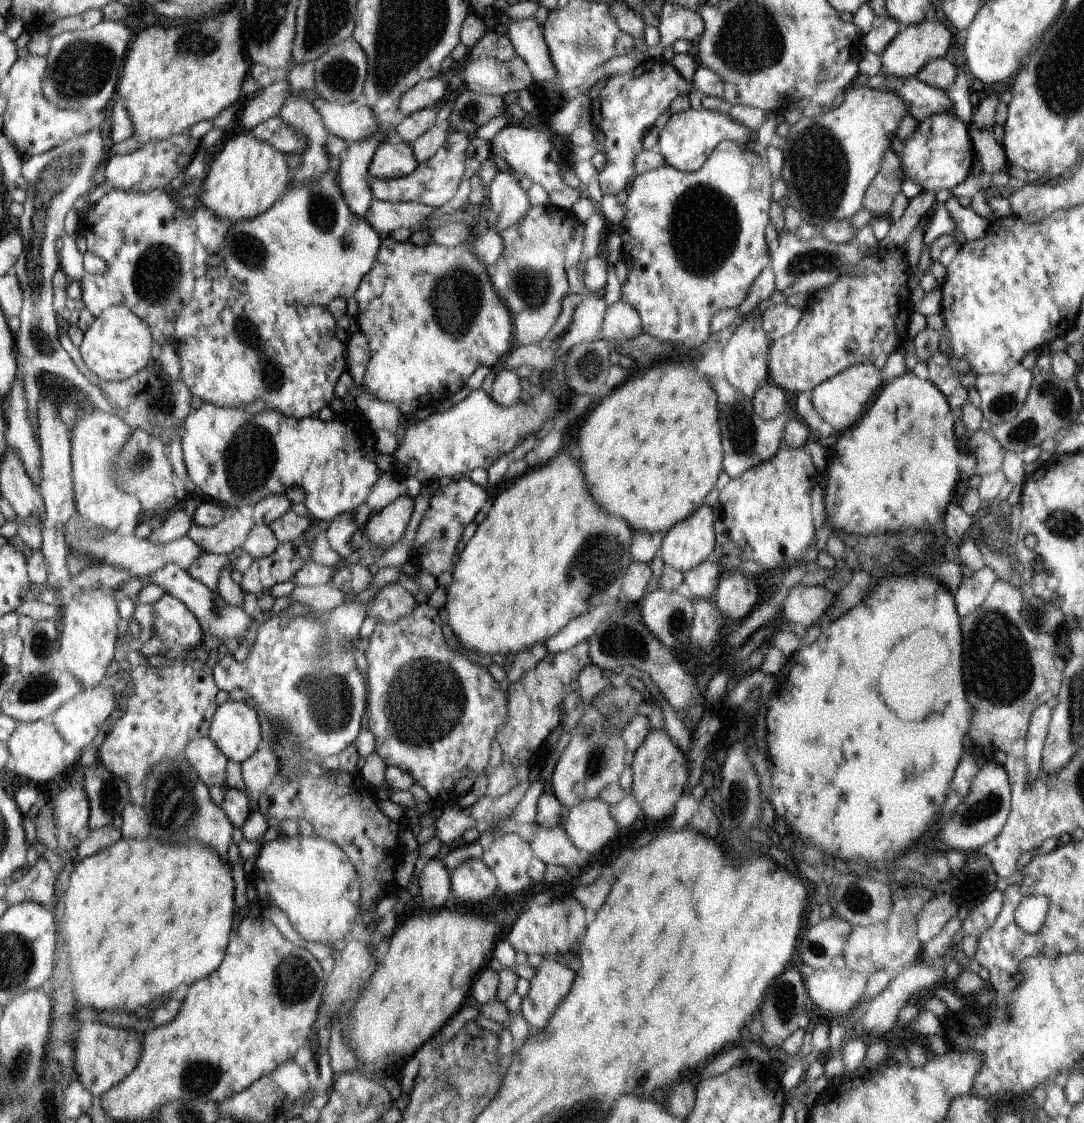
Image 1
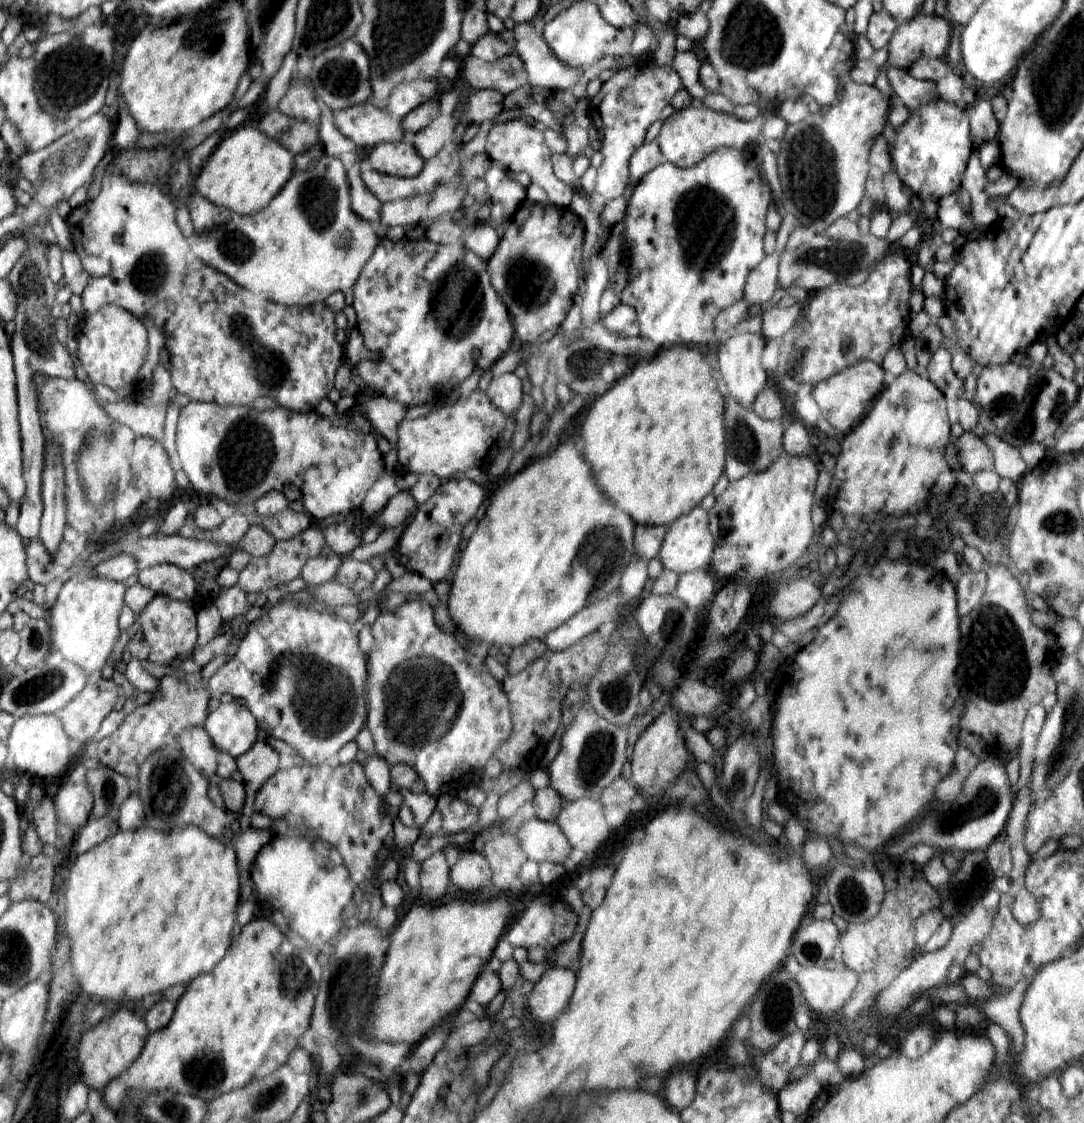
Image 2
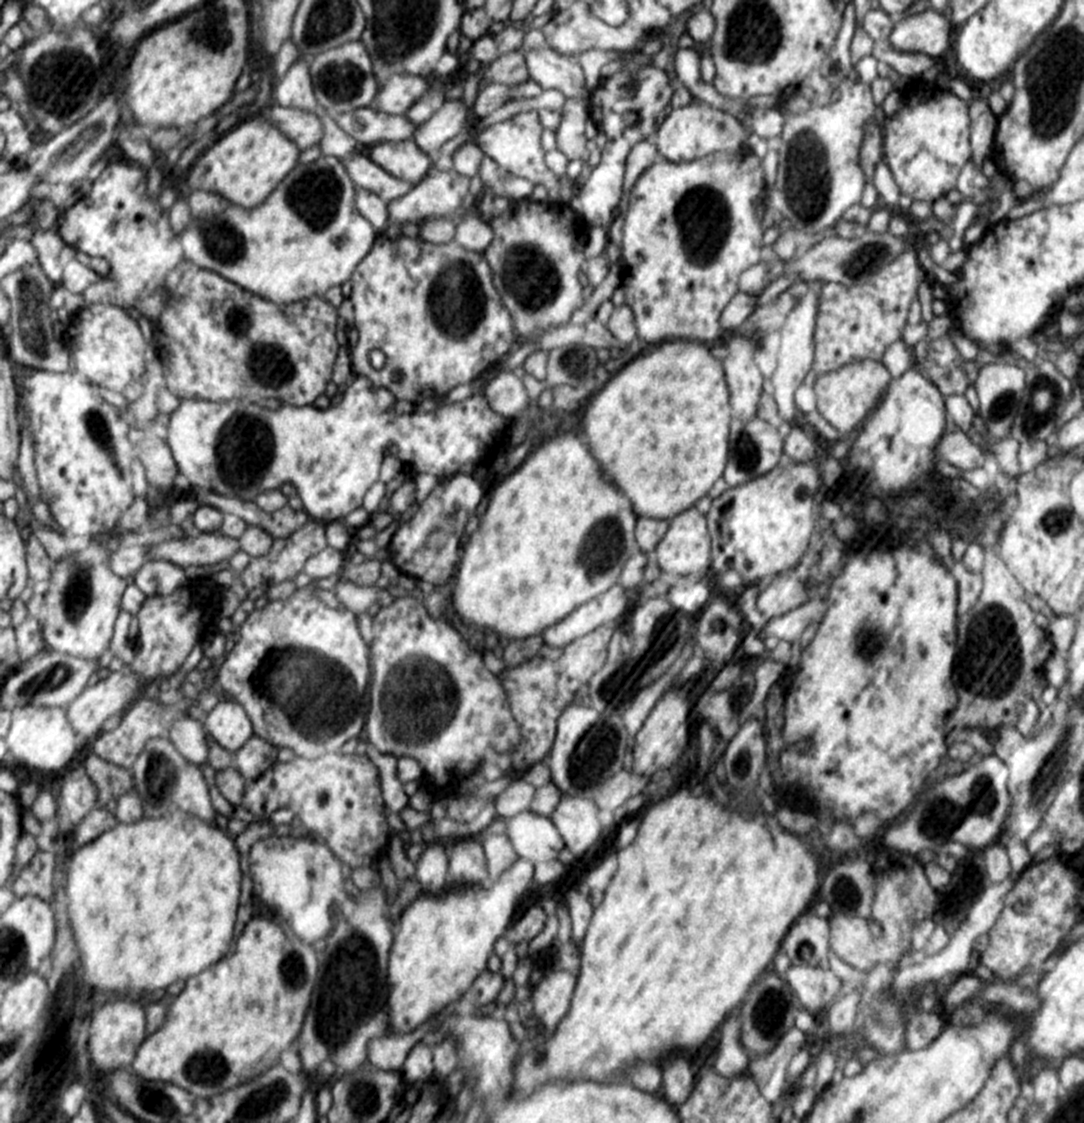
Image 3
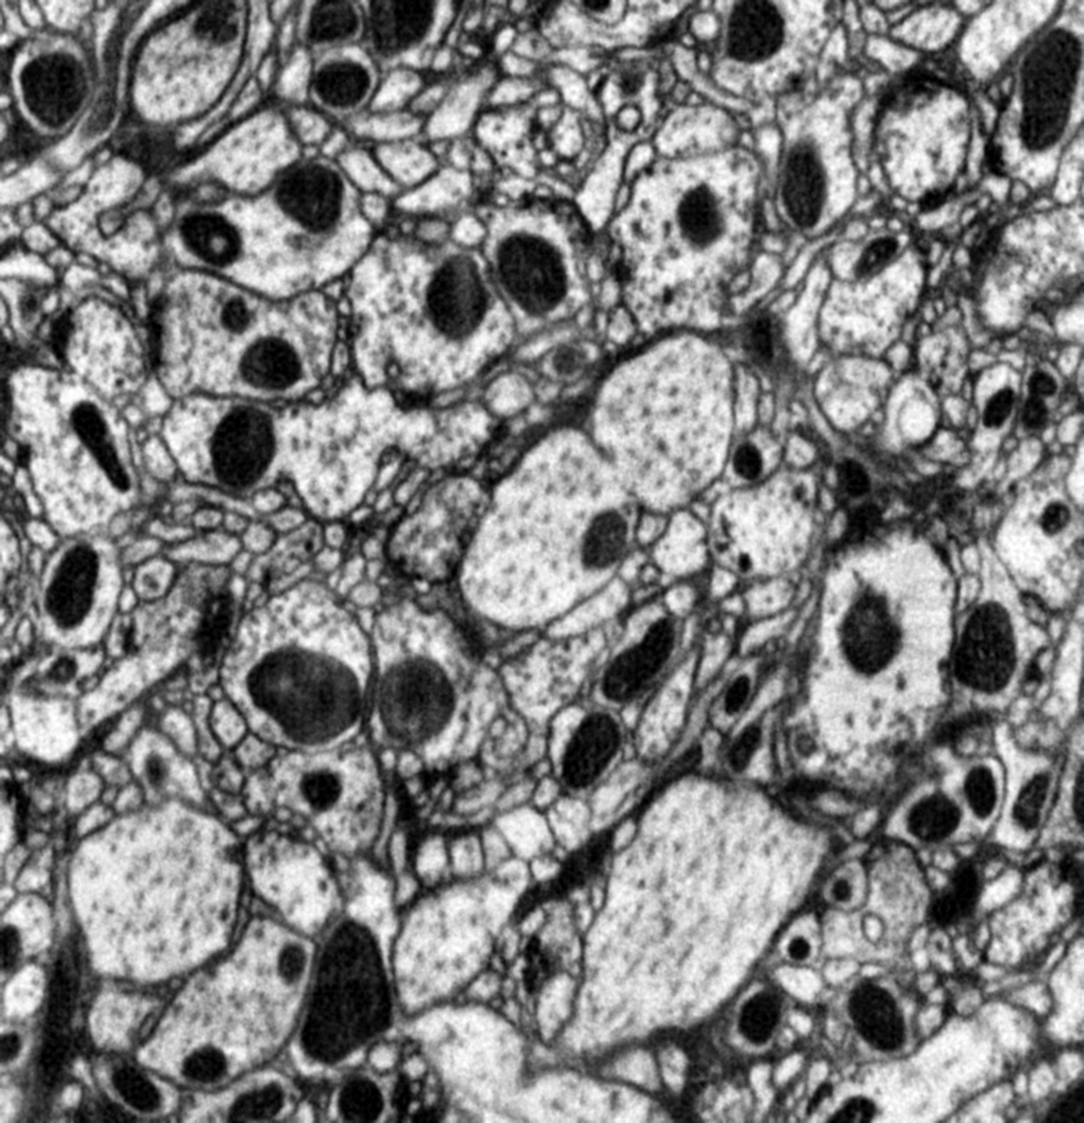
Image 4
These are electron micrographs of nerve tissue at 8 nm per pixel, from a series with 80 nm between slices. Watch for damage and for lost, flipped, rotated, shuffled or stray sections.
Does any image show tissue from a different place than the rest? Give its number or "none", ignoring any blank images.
none

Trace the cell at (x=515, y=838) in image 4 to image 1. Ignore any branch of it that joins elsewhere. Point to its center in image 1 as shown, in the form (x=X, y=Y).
(x=553, y=847)

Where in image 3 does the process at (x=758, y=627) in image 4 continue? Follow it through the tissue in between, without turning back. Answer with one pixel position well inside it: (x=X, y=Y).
(x=790, y=627)

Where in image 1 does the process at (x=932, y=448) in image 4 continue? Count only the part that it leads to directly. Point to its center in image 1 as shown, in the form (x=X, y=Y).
(x=991, y=452)

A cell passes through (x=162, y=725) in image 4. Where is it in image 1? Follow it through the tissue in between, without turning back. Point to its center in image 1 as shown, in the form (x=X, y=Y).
(x=210, y=764)

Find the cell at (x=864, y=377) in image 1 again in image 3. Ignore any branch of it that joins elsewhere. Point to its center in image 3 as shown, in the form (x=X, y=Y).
(x=845, y=398)

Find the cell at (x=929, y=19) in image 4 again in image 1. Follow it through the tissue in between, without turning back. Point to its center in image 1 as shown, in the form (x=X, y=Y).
(x=915, y=46)

